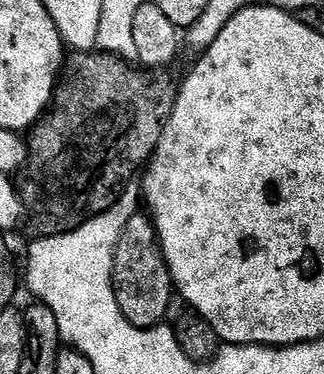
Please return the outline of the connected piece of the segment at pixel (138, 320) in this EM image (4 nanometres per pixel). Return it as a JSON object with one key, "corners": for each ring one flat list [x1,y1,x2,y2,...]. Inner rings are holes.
{"corners":[[151,215,130,218,116,247,112,285,122,314,134,326,151,330,165,323,164,315,172,308,172,296,174,300,174,285]]}

